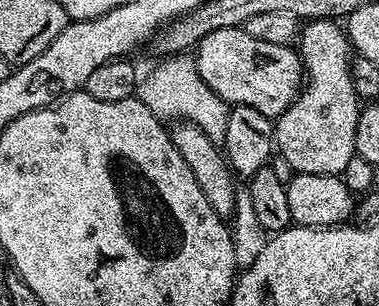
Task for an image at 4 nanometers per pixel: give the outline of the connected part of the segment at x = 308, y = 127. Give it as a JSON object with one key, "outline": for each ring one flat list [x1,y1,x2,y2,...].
{"outline":[[309,20,301,27,298,51,304,64,306,83,296,101,275,121,275,151,290,162,293,173,340,176,346,170,346,162,356,155,354,134,358,130,362,107,352,81,352,43,337,21]]}

